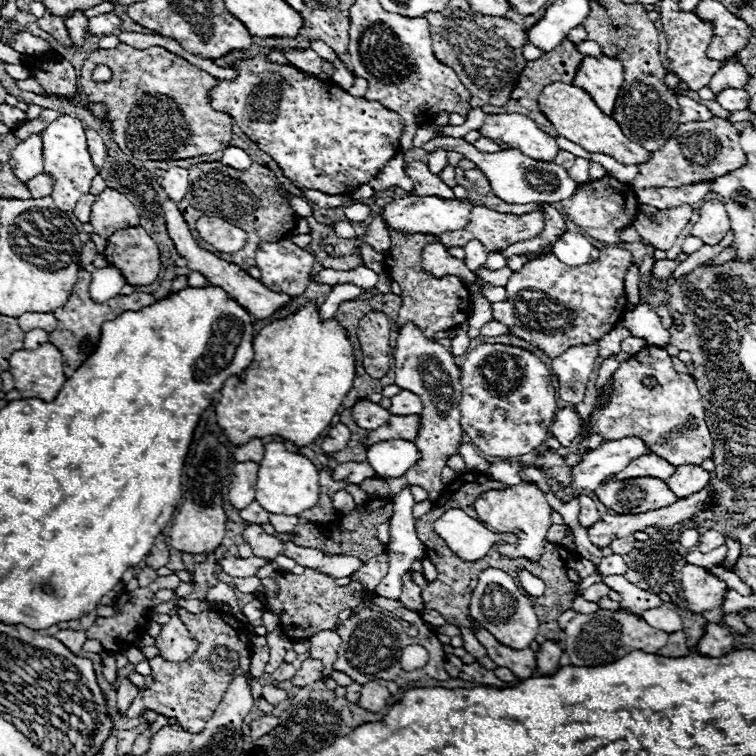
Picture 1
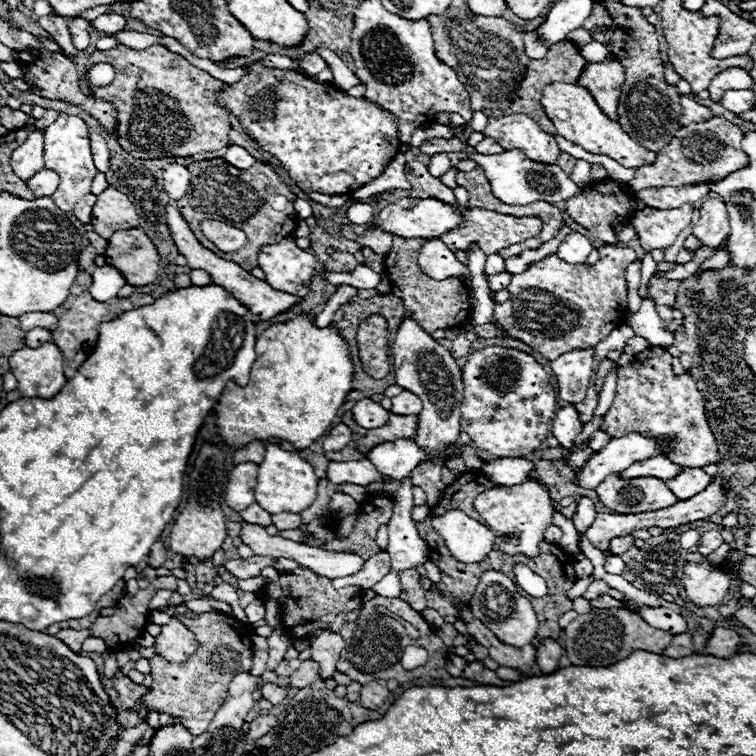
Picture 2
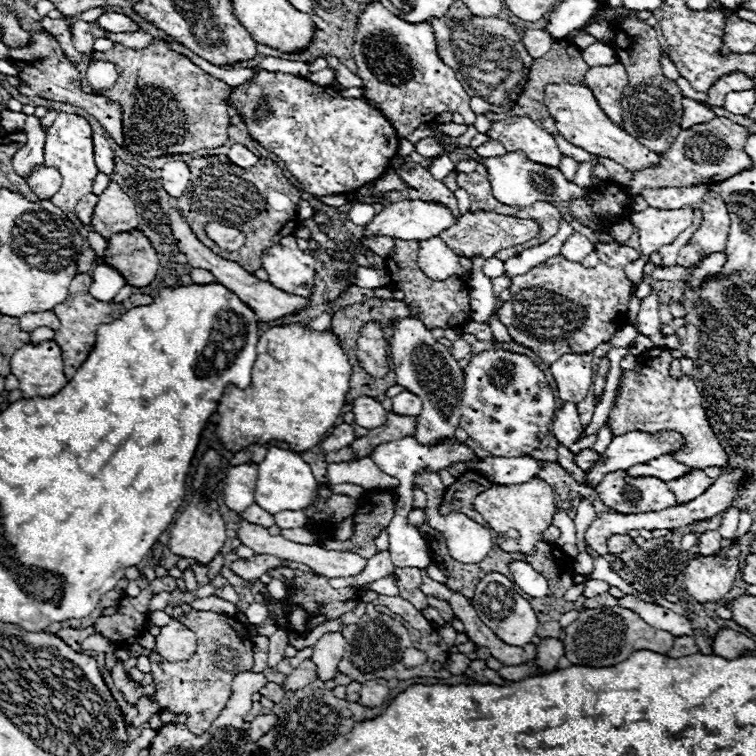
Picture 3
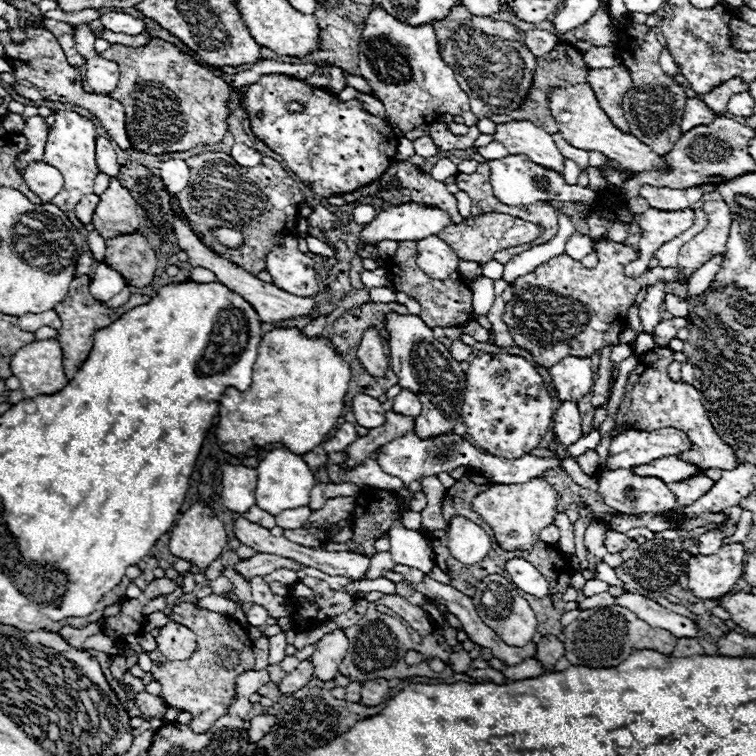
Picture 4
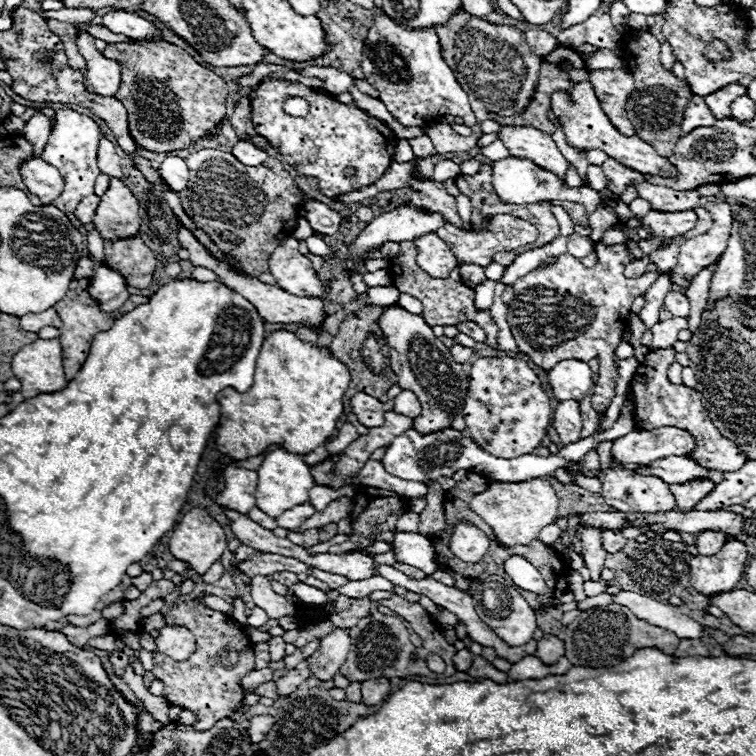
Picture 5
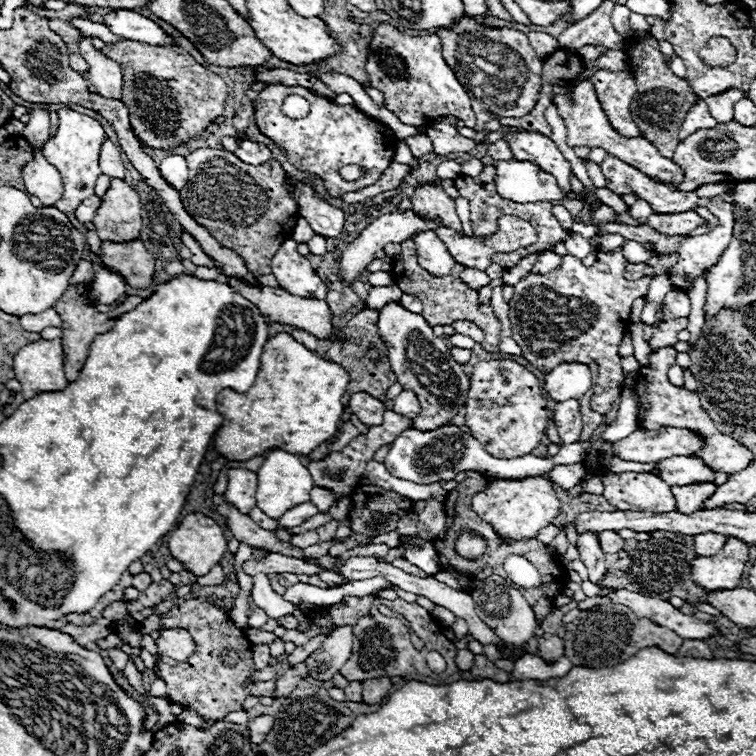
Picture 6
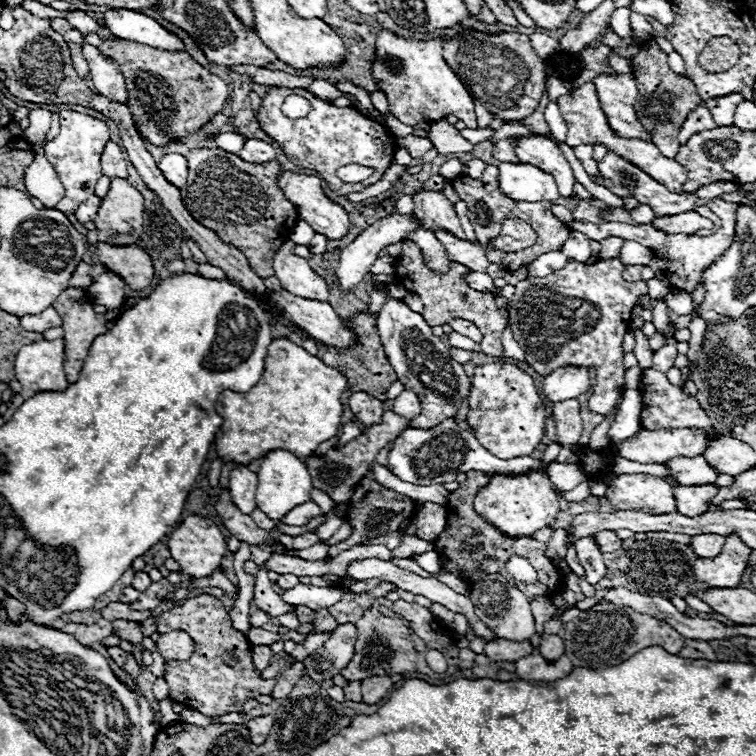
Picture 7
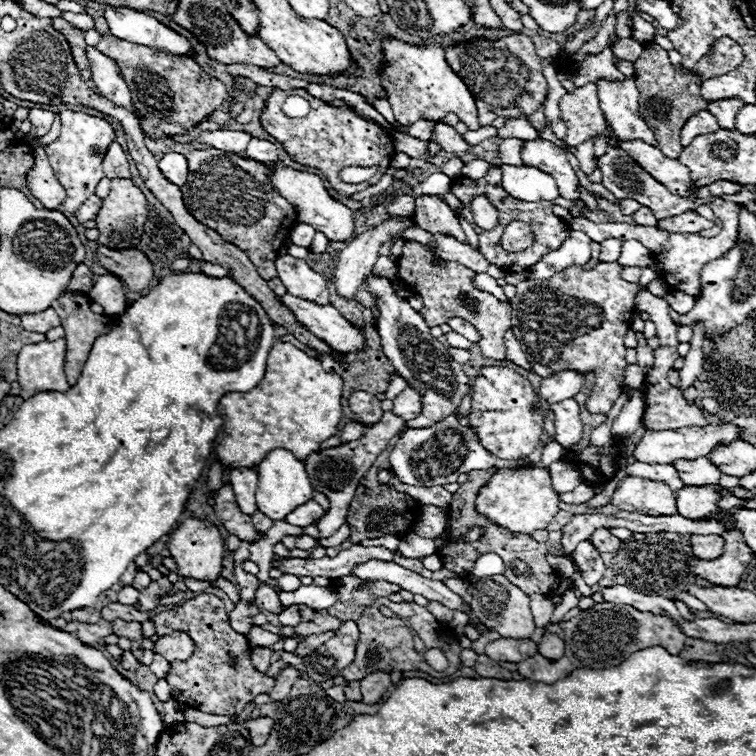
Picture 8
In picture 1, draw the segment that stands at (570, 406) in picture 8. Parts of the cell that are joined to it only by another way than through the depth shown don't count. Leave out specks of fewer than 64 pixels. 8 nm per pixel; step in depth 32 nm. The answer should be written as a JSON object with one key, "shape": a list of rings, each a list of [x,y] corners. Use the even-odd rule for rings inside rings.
{"shape":[[[566,406],[566,408],[562,408],[562,410],[556,412],[550,432],[554,434],[554,438],[556,438],[564,448],[568,448],[568,446],[572,444],[572,440],[584,432],[584,424],[582,424],[578,412],[576,412],[574,408]]]}

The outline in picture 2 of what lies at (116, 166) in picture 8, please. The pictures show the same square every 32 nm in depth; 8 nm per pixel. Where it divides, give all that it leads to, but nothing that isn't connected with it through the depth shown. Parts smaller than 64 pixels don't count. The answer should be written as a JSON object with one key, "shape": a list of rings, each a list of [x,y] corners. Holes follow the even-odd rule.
{"shape":[[[90,132],[90,144],[94,150],[94,164],[98,166],[100,172],[106,172],[110,168],[110,148],[108,148],[106,140],[100,134]]]}

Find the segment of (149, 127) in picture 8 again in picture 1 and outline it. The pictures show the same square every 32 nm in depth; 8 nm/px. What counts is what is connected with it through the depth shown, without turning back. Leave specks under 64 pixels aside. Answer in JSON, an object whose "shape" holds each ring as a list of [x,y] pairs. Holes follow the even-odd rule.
{"shape":[[[118,44],[110,50],[94,50],[80,72],[80,90],[92,102],[104,102],[110,110],[110,134],[118,148],[138,160],[178,160],[192,158],[200,154],[212,154],[230,146],[232,138],[232,118],[226,112],[216,112],[210,106],[210,90],[216,86],[216,78],[208,72],[188,64],[184,58],[168,52],[162,46],[152,46],[146,50],[136,50],[126,44]],[[98,64],[112,68],[112,80],[104,84],[92,82],[92,70]]]}

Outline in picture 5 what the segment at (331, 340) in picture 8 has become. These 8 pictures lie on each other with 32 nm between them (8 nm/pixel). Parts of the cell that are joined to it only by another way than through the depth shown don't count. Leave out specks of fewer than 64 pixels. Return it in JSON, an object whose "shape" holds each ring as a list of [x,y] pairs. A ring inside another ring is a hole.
{"shape":[[[224,268],[224,272],[216,272],[222,282],[226,286],[230,286],[232,290],[238,290],[246,300],[250,300],[256,310],[262,314],[264,322],[282,322],[282,324],[302,324],[302,326],[310,326],[310,328],[324,328],[324,320],[328,318],[328,314],[324,312],[324,304],[318,298],[300,298],[294,294],[288,294],[286,290],[278,288],[278,286],[270,286],[270,284],[262,284],[258,278],[246,276],[246,274],[238,274],[238,272],[228,272]]]}

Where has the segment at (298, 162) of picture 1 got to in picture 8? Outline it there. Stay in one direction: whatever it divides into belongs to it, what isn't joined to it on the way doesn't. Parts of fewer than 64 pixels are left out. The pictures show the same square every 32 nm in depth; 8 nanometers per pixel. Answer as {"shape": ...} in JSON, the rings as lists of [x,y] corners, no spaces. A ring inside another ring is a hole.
{"shape":[[[304,88],[300,90],[274,90],[270,94],[270,98],[266,100],[266,110],[260,116],[264,130],[274,136],[276,140],[280,140],[280,144],[284,146],[284,150],[292,156],[292,160],[304,164],[304,166],[312,166],[324,172],[326,180],[330,182],[330,186],[340,192],[340,194],[356,194],[362,192],[368,186],[374,186],[390,168],[390,160],[394,156],[394,146],[392,146],[392,138],[378,126],[372,124],[364,118],[360,118],[358,114],[354,114],[350,108],[336,108],[330,106],[314,96],[310,96]],[[288,96],[302,96],[304,100],[310,102],[310,114],[306,118],[290,118],[282,112],[282,104]],[[348,166],[360,166],[360,168],[372,168],[376,166],[376,174],[370,180],[358,182],[358,184],[348,184],[340,178],[340,170],[348,168]]]}

